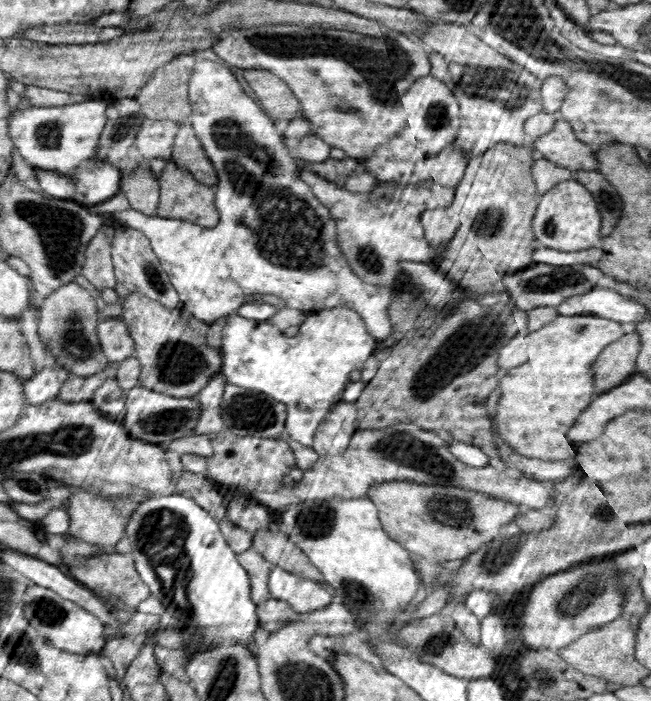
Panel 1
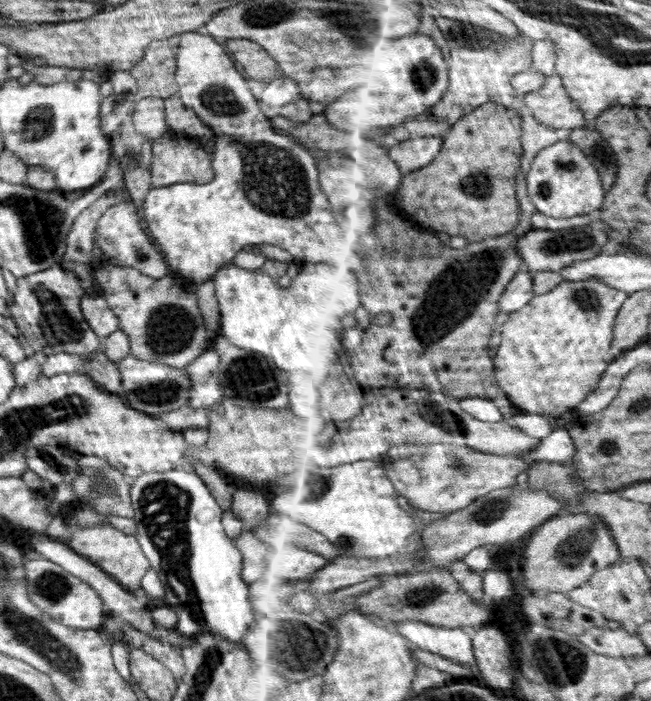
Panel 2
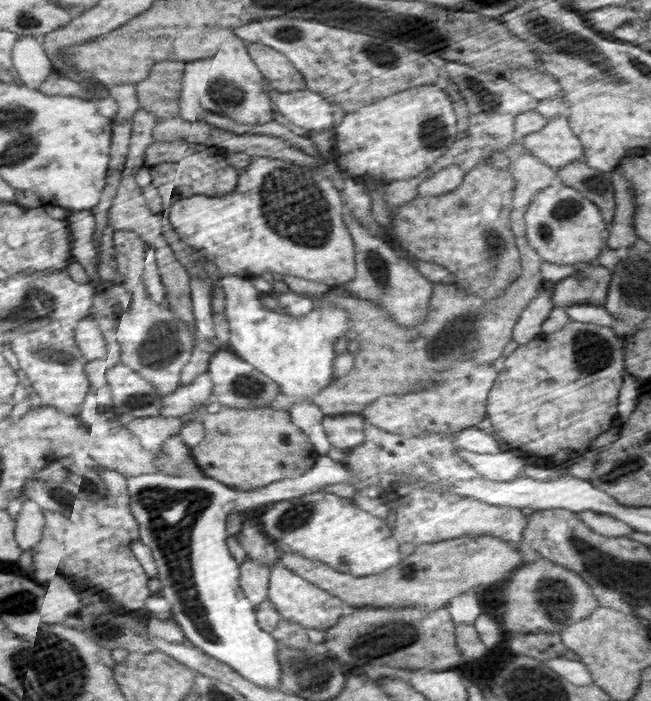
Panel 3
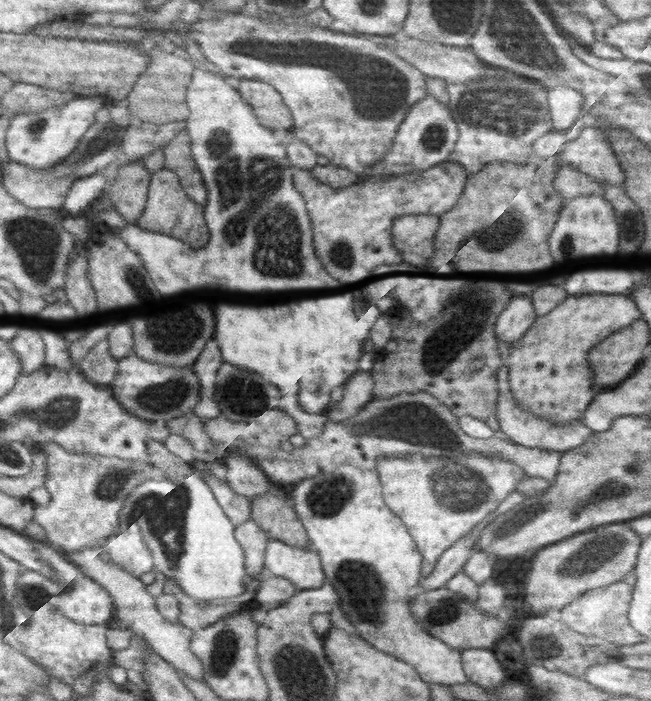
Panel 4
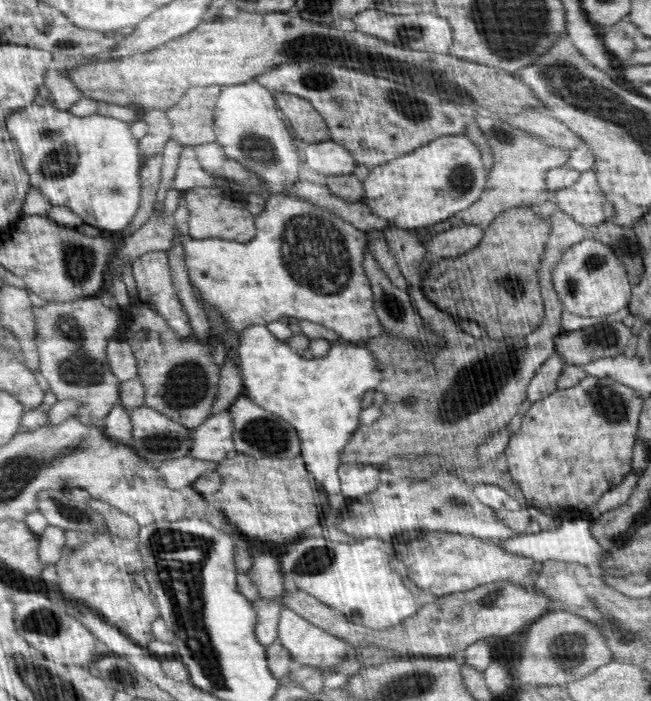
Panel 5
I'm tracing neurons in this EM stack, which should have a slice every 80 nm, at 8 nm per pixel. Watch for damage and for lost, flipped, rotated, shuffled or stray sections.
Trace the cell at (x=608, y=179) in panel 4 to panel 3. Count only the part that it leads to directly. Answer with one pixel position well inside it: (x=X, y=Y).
(x=556, y=146)

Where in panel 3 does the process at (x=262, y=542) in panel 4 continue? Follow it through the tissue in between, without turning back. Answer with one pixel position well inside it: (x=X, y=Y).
(x=254, y=583)

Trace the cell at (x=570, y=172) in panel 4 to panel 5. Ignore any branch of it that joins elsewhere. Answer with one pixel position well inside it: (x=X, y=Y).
(x=472, y=389)

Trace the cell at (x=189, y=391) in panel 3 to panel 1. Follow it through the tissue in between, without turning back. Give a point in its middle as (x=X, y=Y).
(x=210, y=399)

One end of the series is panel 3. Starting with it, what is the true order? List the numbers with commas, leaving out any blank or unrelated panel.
3, 5, 2, 1, 4

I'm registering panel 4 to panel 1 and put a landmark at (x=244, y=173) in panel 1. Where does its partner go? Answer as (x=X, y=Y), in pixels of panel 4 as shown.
(x=238, y=183)

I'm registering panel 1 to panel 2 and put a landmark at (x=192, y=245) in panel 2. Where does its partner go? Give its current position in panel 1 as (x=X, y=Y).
(x=199, y=288)

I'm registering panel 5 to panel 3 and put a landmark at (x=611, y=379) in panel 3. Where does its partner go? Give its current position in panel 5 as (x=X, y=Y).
(x=628, y=437)

